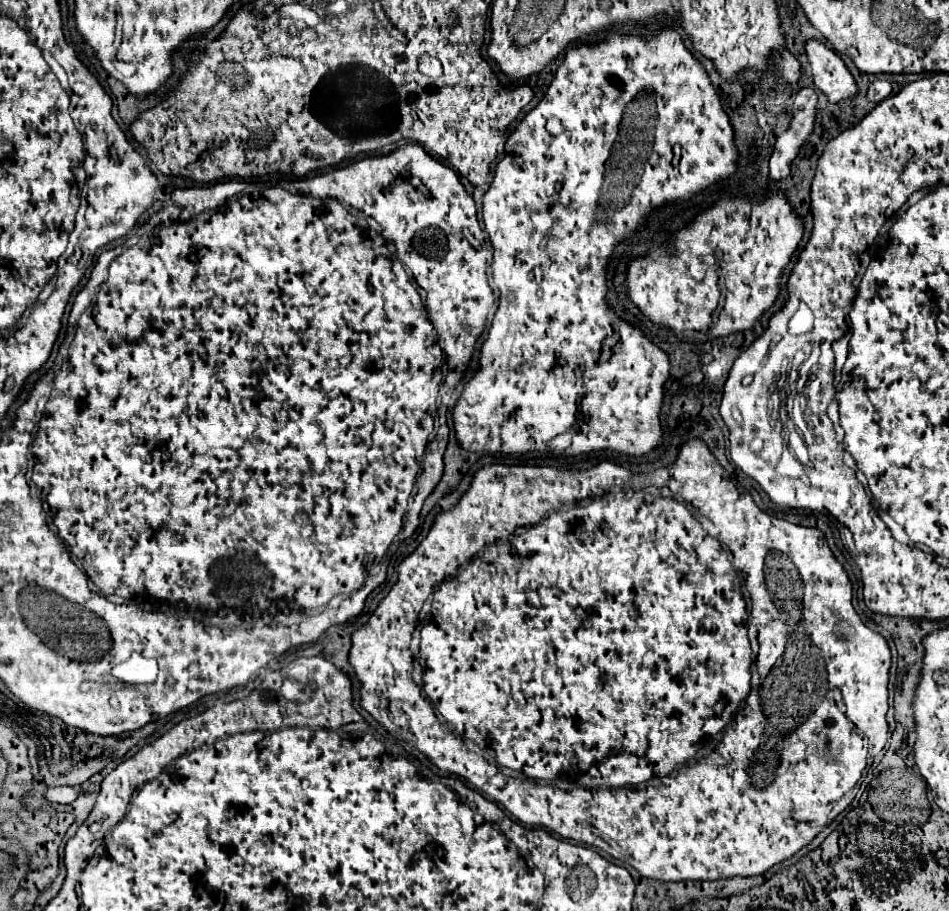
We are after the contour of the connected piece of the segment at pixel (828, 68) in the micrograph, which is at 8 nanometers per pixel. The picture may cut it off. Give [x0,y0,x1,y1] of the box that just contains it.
[804,40,858,102]

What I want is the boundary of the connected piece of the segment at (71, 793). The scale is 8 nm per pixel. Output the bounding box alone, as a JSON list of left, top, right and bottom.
[46,786,80,804]

